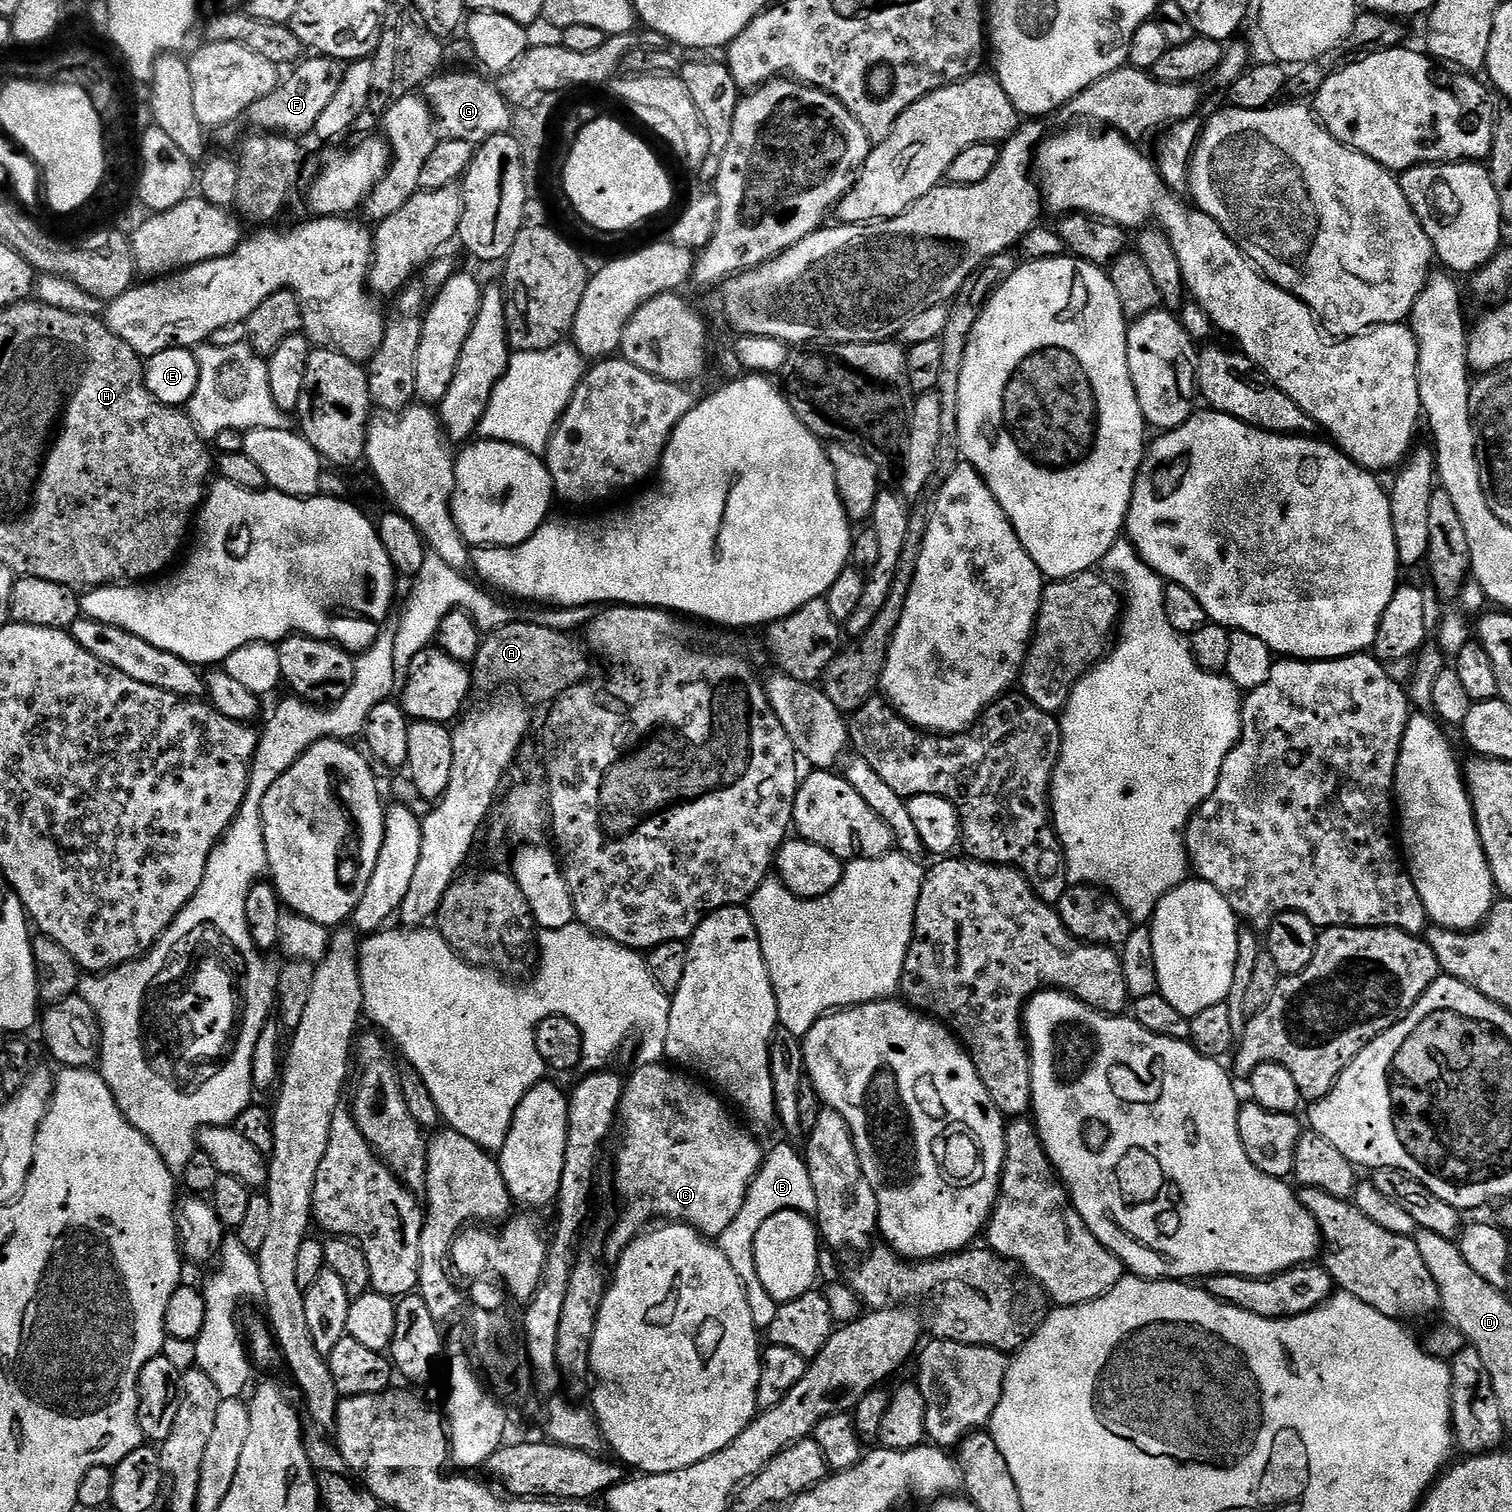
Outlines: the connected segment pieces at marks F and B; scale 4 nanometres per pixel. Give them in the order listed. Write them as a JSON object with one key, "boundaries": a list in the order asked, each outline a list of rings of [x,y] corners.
{"boundaries":[[[[319,54],[305,58],[291,69],[288,77],[277,83],[276,89],[266,94],[261,100],[248,107],[246,120],[253,124],[253,129],[263,130],[268,134],[287,134],[293,138],[301,138],[315,133],[316,123],[322,110],[330,106],[334,93],[338,90],[344,77],[345,65],[338,60],[329,60]]],[[[783,1143],[767,1149],[764,1162],[748,1188],[746,1202],[742,1202],[742,1210],[738,1210],[734,1222],[730,1222],[730,1226],[726,1226],[724,1233],[718,1237],[722,1254],[726,1254],[730,1266],[734,1266],[734,1274],[738,1274],[746,1290],[746,1302],[750,1302],[750,1318],[754,1318],[757,1329],[760,1330],[767,1330],[770,1322],[774,1322],[778,1305],[774,1298],[770,1298],[770,1294],[766,1294],[766,1286],[762,1286],[758,1279],[758,1266],[754,1262],[754,1238],[758,1238],[758,1230],[762,1230],[762,1225],[774,1218],[774,1214],[782,1210],[812,1214],[818,1206],[818,1194],[814,1192],[807,1159],[802,1155],[801,1149],[799,1152],[791,1143]]]]}

